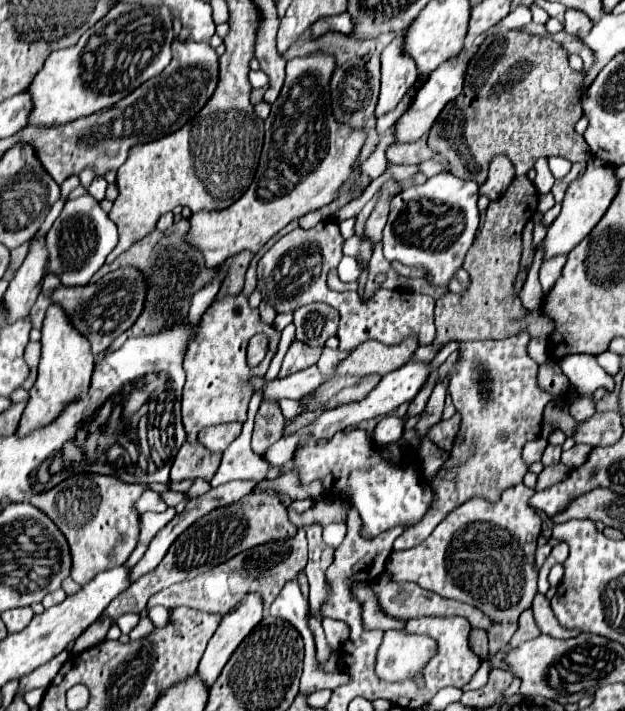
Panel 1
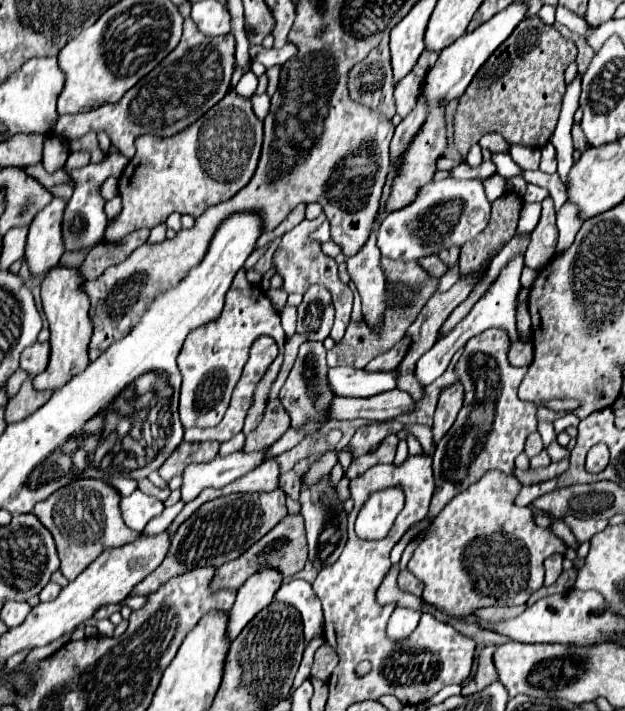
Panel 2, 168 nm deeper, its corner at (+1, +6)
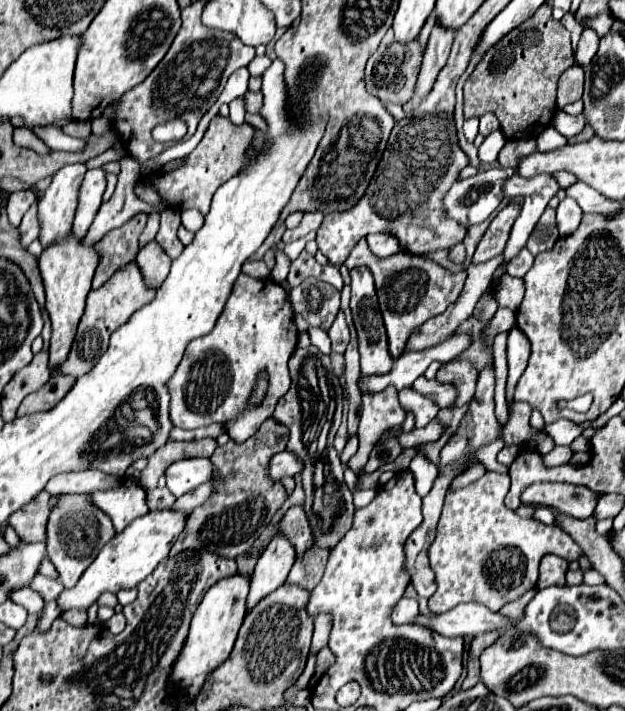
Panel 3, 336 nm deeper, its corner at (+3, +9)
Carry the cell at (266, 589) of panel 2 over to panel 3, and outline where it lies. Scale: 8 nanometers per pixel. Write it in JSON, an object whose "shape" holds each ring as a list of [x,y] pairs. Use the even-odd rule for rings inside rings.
{"shape":[[[276,535],[270,541],[270,545],[264,549],[252,573],[252,585],[246,607],[252,609],[262,597],[284,585],[294,561],[296,561],[294,545],[284,535]]]}

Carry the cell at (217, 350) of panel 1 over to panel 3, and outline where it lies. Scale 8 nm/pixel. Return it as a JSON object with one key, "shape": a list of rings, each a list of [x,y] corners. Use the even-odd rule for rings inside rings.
{"shape":[[[240,275],[214,329],[190,341],[176,373],[166,383],[172,425],[180,429],[198,429],[210,423],[222,423],[232,441],[244,443],[268,417],[272,417],[278,399],[288,393],[288,359],[296,343],[298,329],[284,287],[270,279],[264,281]],[[262,371],[270,371],[270,385],[262,403],[248,407],[248,399]]]}

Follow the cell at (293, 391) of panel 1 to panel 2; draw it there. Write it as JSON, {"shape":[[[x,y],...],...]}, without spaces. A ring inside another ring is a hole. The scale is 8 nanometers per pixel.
{"shape":[[[336,366],[328,368],[328,386],[336,396],[374,396],[376,392],[386,392],[388,388],[396,388],[396,374],[394,372],[364,372],[350,366]]]}

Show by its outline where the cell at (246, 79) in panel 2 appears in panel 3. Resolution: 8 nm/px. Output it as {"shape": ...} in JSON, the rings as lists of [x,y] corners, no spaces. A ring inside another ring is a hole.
{"shape":[[[242,97],[234,99],[234,103],[230,103],[230,121],[234,121],[236,125],[244,123],[244,101],[242,101]]]}

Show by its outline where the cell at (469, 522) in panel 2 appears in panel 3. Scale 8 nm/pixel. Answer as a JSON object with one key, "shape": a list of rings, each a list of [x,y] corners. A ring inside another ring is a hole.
{"shape":[[[486,473],[484,477],[470,483],[468,487],[446,493],[442,515],[438,521],[438,535],[428,551],[430,567],[434,569],[436,583],[438,583],[436,593],[428,599],[428,609],[432,613],[444,613],[458,603],[468,603],[468,601],[482,603],[496,613],[500,611],[502,605],[522,597],[526,591],[536,587],[538,567],[544,555],[552,553],[566,561],[576,561],[584,555],[582,549],[570,539],[570,535],[560,531],[560,527],[544,525],[534,519],[522,519],[514,511],[510,511],[504,505],[504,497],[508,489],[510,489],[510,477],[500,473]]]}

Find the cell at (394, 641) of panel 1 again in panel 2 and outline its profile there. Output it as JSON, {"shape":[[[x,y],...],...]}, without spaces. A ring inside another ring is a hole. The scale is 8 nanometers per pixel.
{"shape":[[[396,608],[388,622],[388,630],[386,630],[388,638],[390,640],[406,640],[416,630],[420,616],[422,616],[422,612],[418,612],[418,610]]]}

